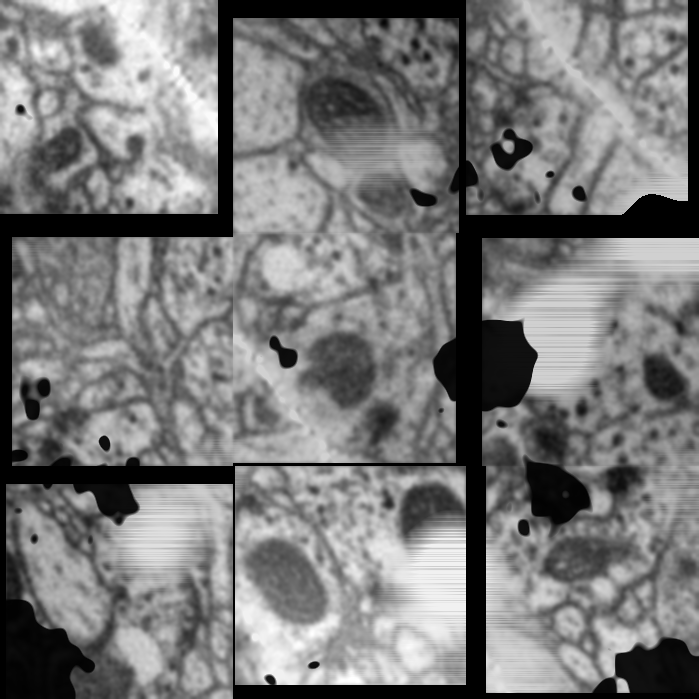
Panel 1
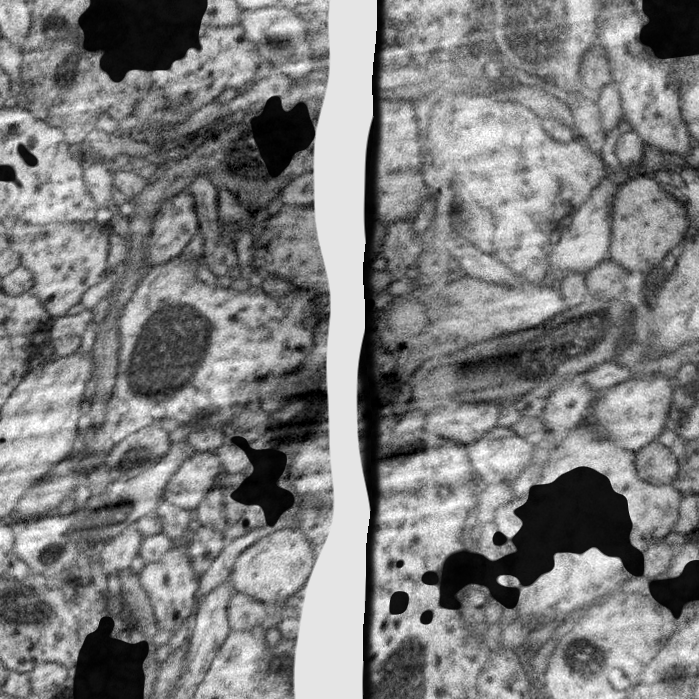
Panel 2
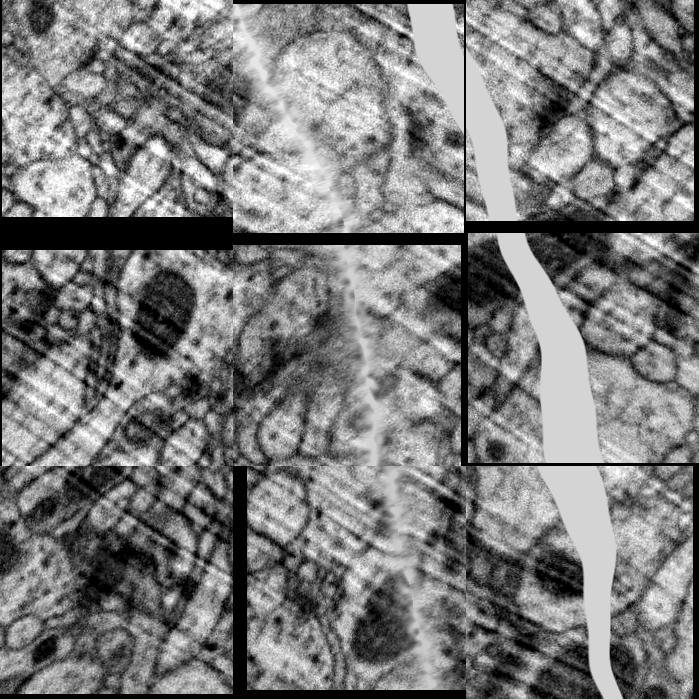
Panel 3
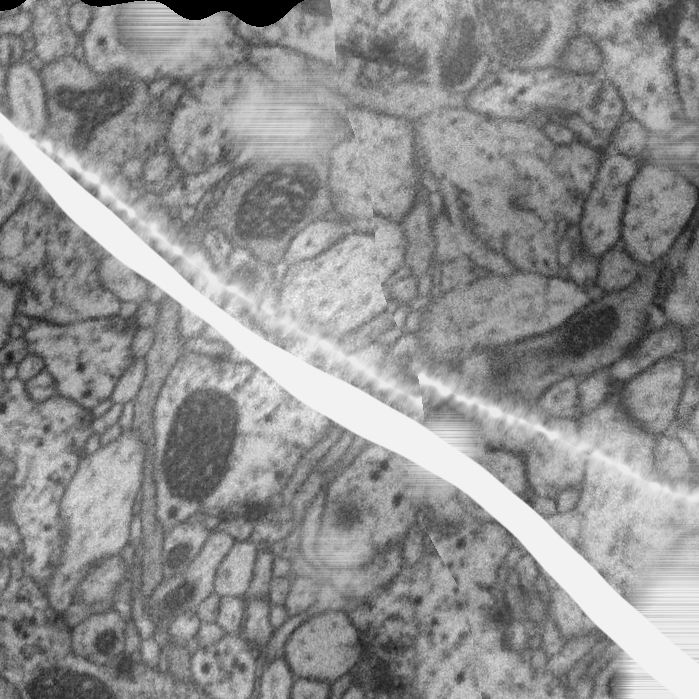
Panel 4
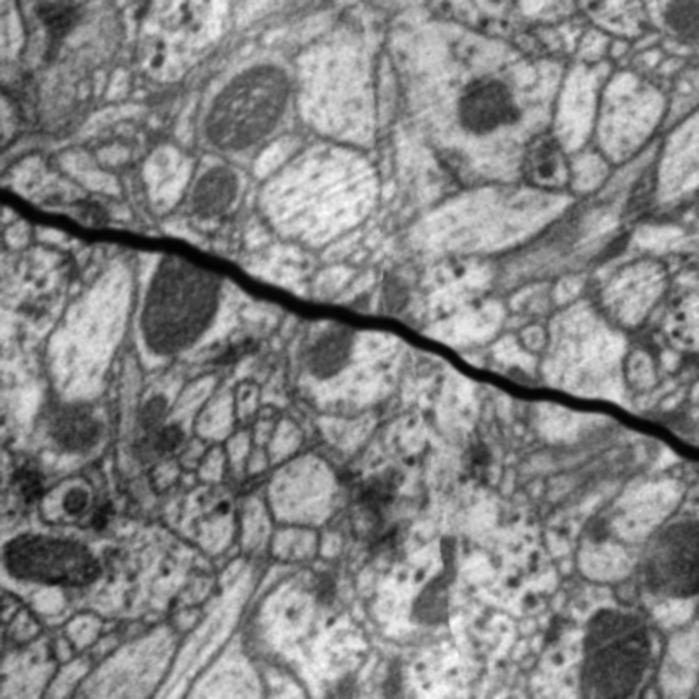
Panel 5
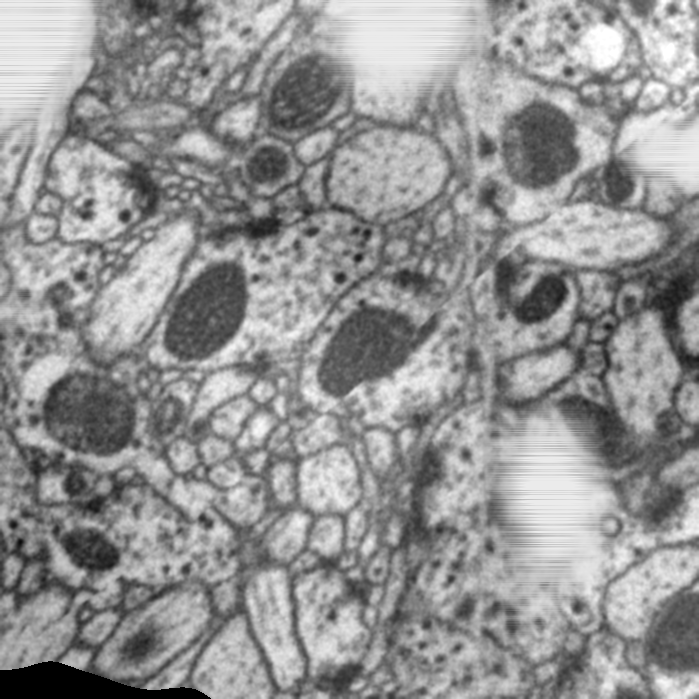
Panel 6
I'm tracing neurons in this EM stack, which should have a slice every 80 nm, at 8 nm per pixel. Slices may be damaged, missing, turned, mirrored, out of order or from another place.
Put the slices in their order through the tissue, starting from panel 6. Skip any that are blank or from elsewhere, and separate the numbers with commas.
6, 1, 5, 4, 2, 3

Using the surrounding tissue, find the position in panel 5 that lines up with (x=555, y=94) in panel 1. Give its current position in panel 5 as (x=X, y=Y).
(x=290, y=581)

